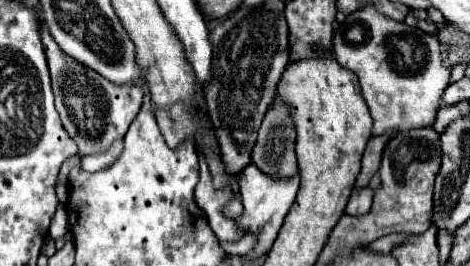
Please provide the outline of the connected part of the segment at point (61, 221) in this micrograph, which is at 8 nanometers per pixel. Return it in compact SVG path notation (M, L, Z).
M59 203L59 205L57 205L57 211L55 211L55 215L53 215L51 227L49 227L49 235L51 235L51 239L57 239L57 237L63 237L67 231L69 231L67 211L65 211L65 207Z

